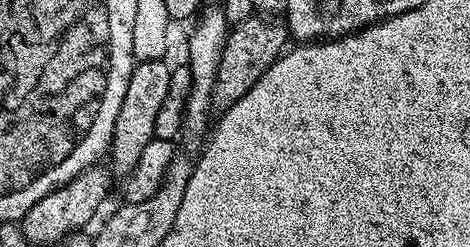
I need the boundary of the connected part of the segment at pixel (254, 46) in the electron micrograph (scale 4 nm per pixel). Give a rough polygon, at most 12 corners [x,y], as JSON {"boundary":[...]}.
{"boundary":[[254,16],[232,27],[214,107],[255,88],[290,42],[288,25]]}

